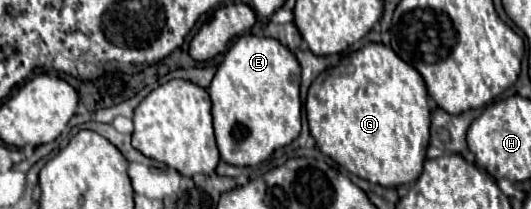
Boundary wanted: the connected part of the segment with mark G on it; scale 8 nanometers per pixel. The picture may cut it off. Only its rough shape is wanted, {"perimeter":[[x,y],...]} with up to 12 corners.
{"perimeter":[[370,43],[318,75],[318,149],[382,187],[422,173],[426,83]]}

